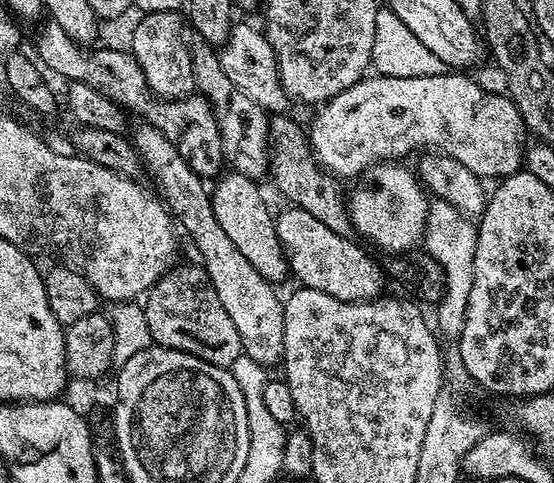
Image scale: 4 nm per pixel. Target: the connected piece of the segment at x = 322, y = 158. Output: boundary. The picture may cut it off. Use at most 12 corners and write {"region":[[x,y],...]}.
{"region":[[370,74],[315,111],[310,150],[361,177],[421,144],[479,178],[523,167],[509,95],[470,74]]}

